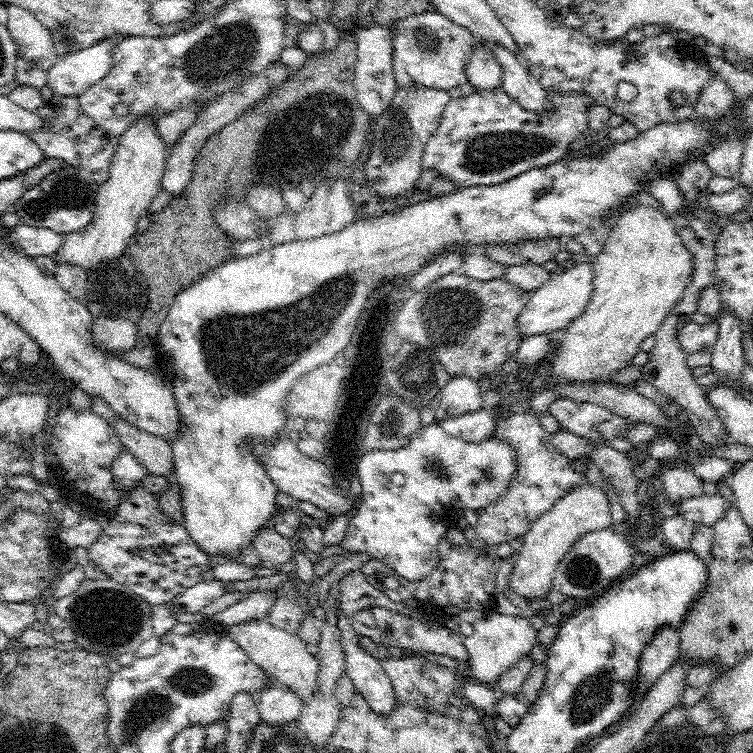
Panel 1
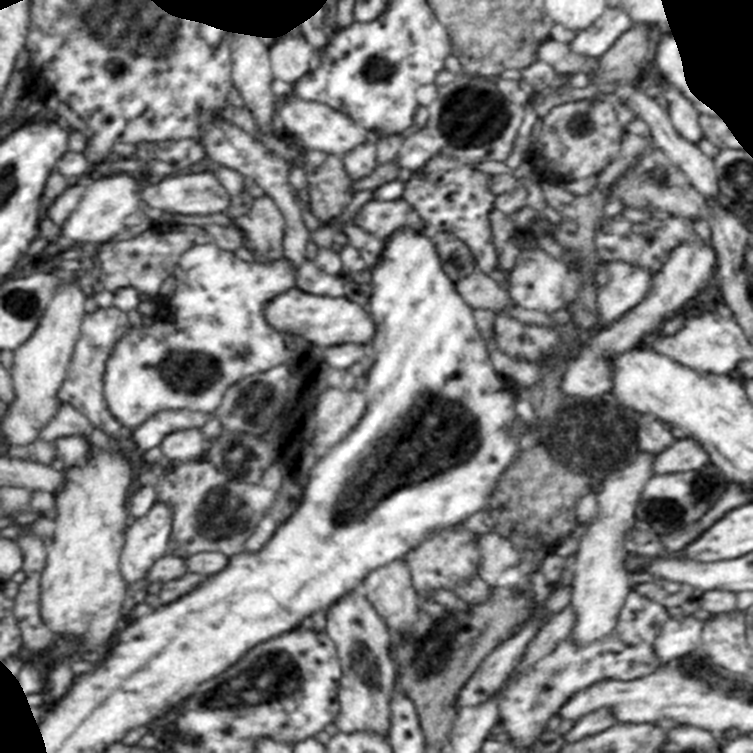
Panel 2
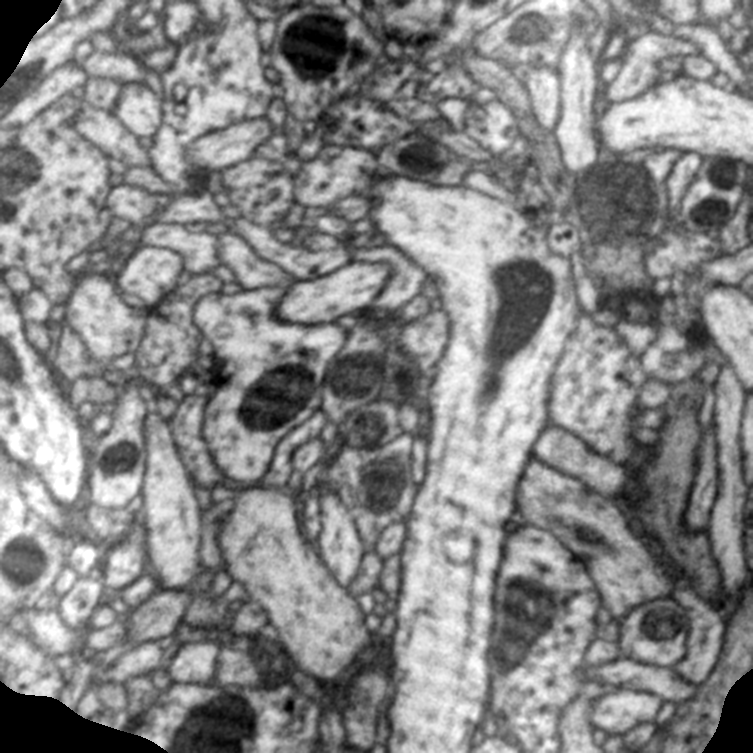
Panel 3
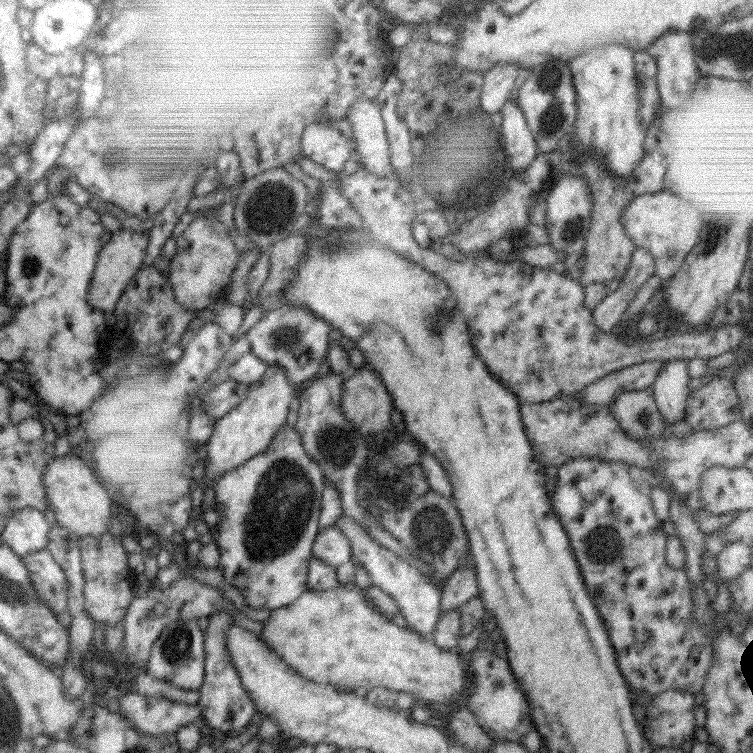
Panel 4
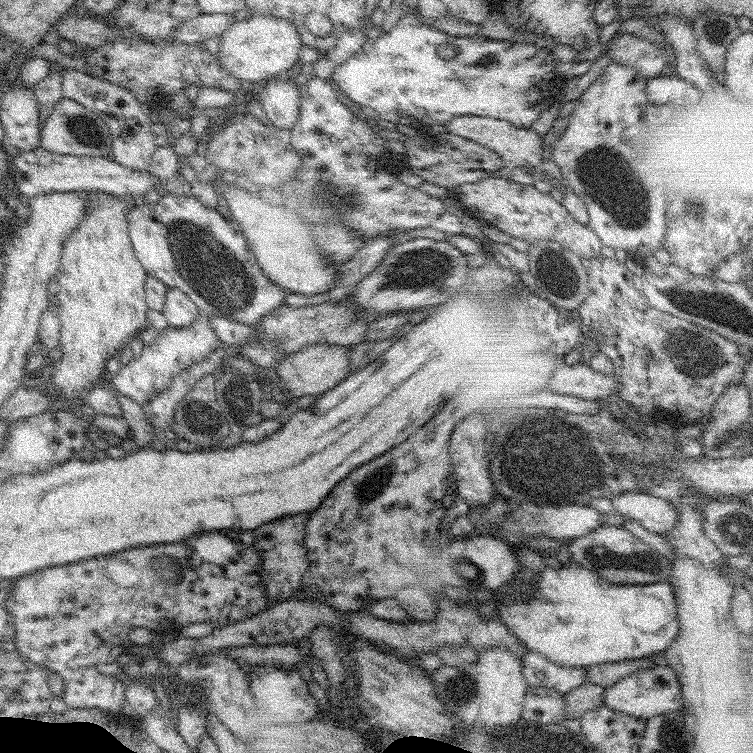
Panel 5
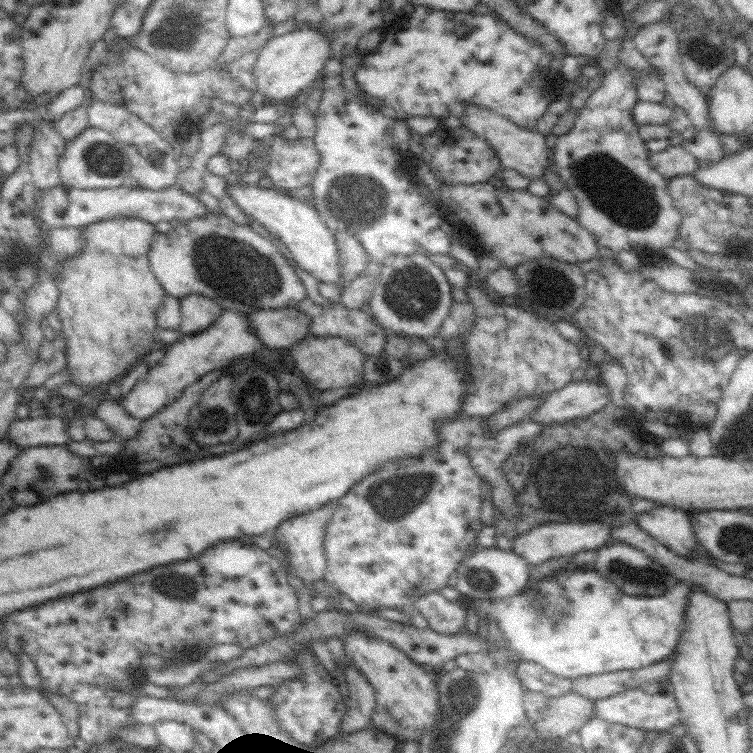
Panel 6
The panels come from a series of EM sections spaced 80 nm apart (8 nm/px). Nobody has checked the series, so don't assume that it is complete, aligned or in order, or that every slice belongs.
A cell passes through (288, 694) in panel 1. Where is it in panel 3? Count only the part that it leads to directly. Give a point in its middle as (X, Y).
(140, 110)

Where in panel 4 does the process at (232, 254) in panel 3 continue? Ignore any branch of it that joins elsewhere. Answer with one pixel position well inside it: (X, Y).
(222, 398)

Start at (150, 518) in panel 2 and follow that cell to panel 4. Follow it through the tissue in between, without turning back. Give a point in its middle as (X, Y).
(419, 601)

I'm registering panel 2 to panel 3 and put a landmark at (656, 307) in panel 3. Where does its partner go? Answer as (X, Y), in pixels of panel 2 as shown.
(544, 546)

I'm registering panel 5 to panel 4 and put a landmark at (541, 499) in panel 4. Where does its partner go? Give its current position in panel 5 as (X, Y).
(220, 526)

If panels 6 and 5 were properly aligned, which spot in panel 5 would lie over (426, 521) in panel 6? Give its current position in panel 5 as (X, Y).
(396, 508)

